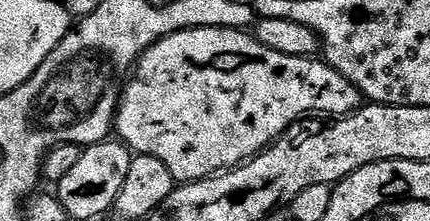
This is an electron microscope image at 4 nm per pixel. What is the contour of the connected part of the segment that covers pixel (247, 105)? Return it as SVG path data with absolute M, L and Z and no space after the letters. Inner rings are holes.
M194 27L188 31L178 31L172 35L166 35L161 41L157 41L149 48L139 62L133 68L133 74L126 80L121 92L121 102L119 114L117 116L117 135L122 142L131 148L132 152L157 157L157 161L165 161L165 166L169 173L180 184L194 183L197 179L210 179L212 175L217 175L225 171L230 171L233 167L238 167L241 163L246 163L249 159L254 159L261 151L266 151L283 132L296 126L302 115L307 115L310 111L328 111L331 117L346 117L353 111L358 111L361 106L361 96L359 90L351 84L337 69L333 69L322 58L312 57L289 57L289 53L277 53L277 49L269 49L261 45L261 41L255 39L254 34L243 29L233 27Z

